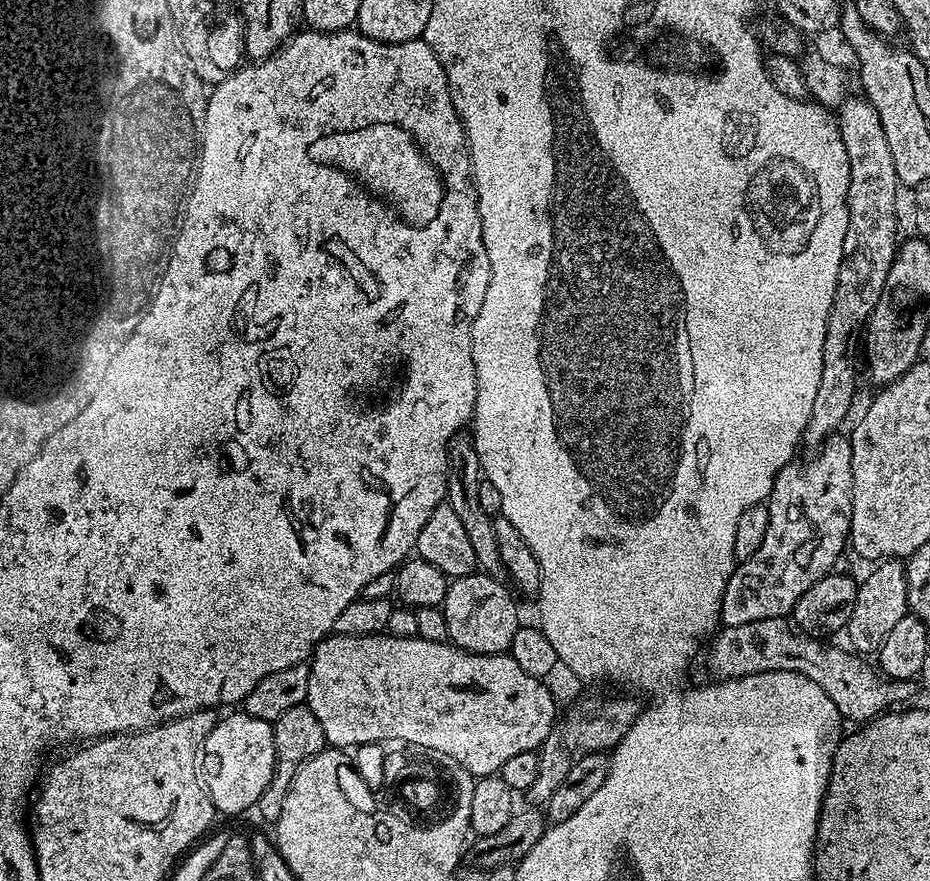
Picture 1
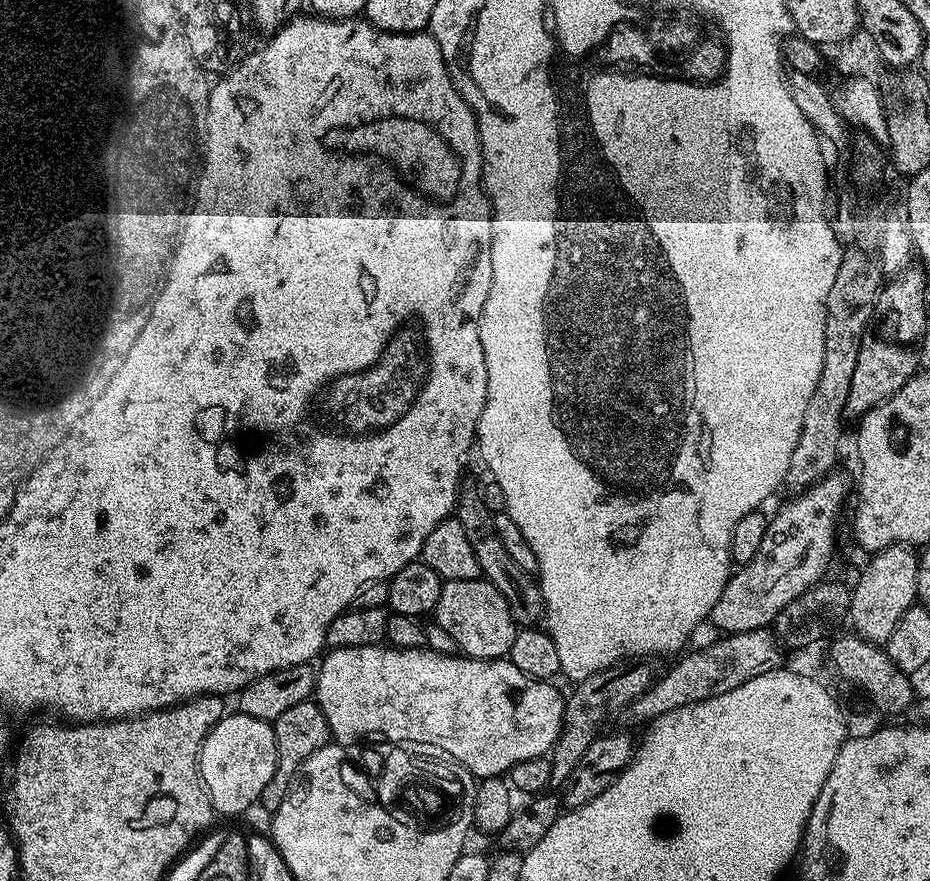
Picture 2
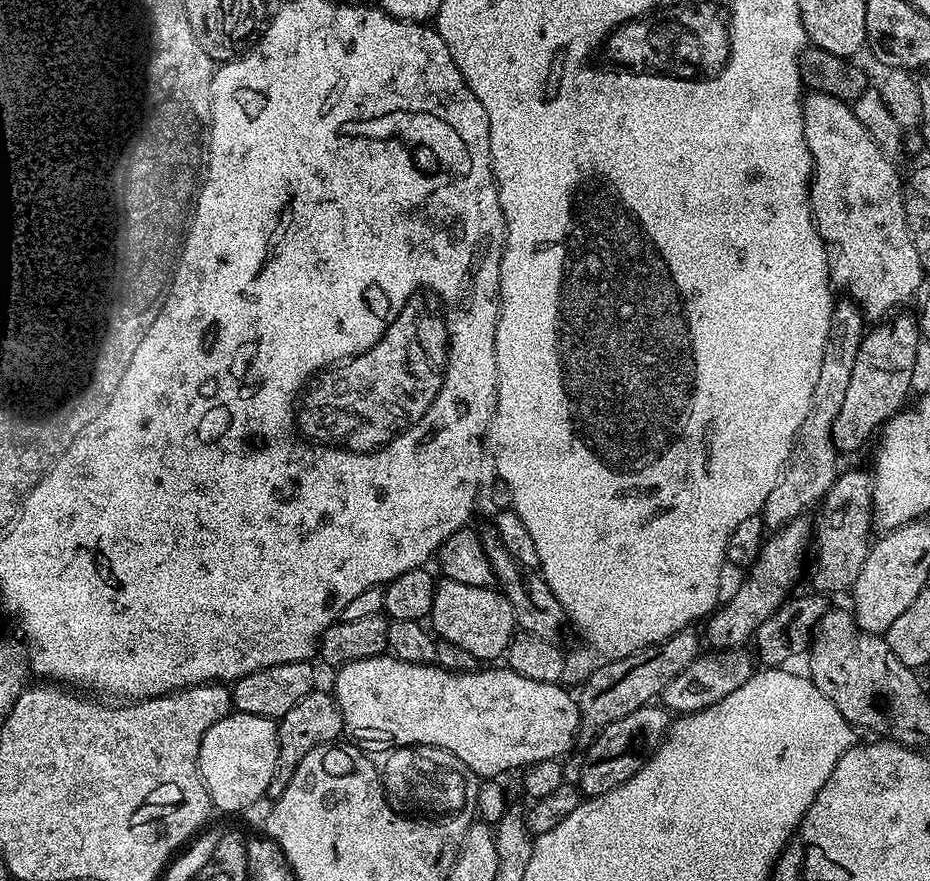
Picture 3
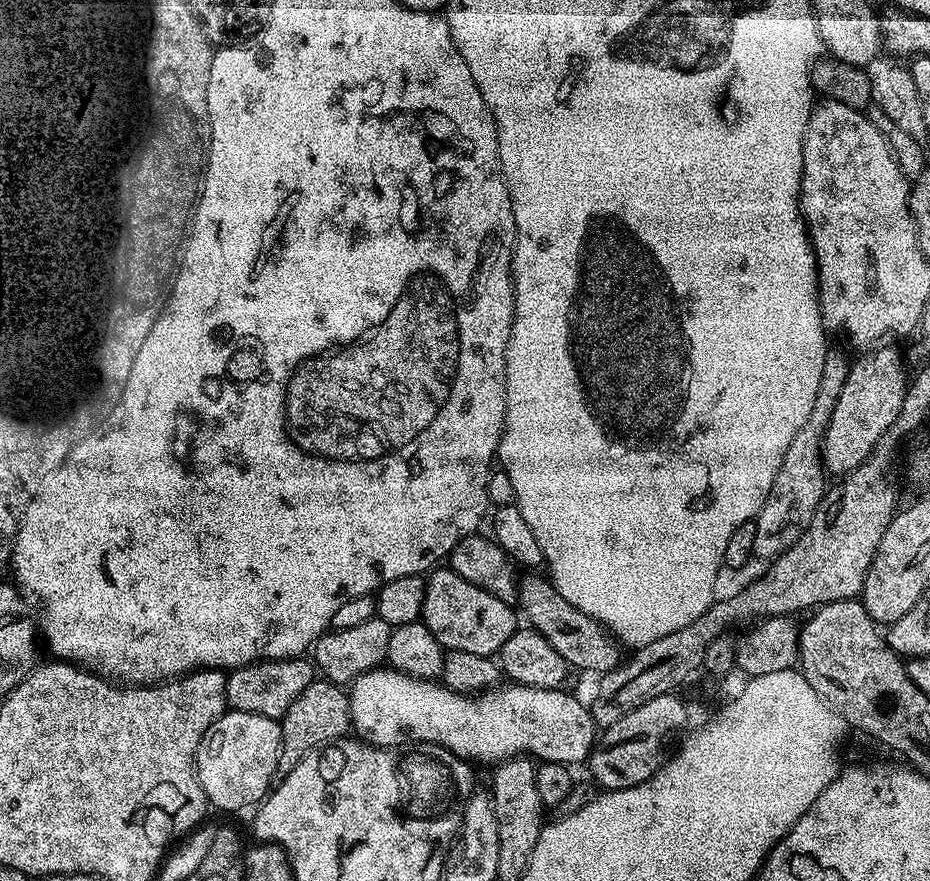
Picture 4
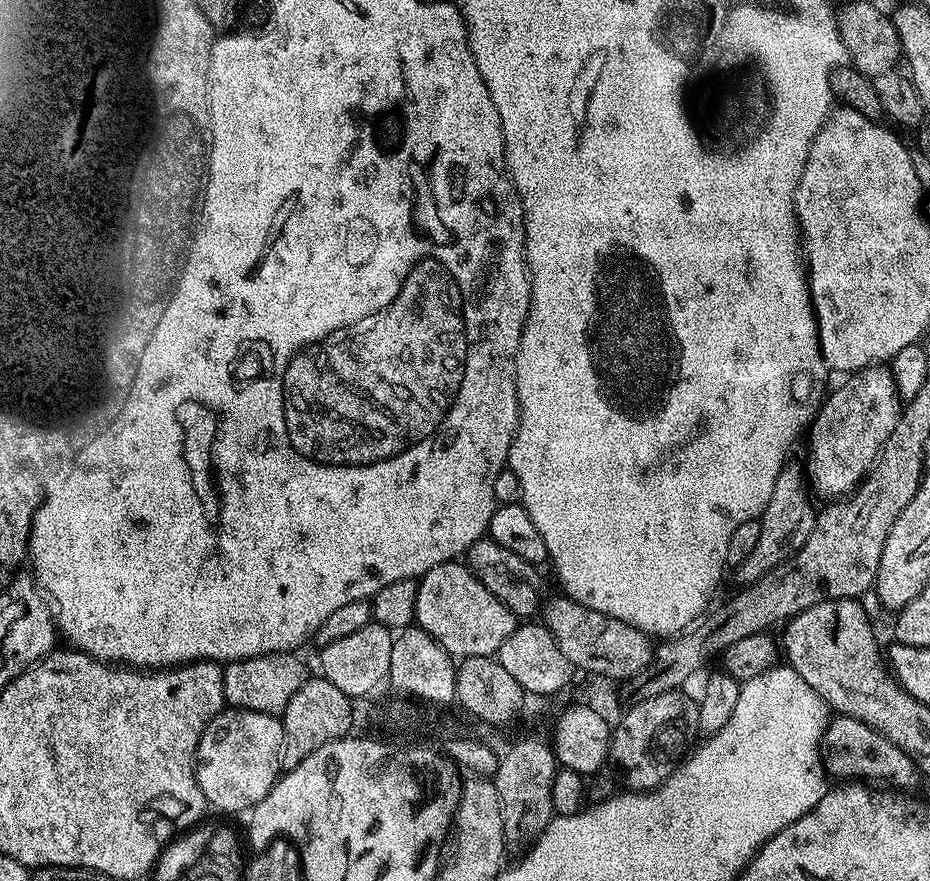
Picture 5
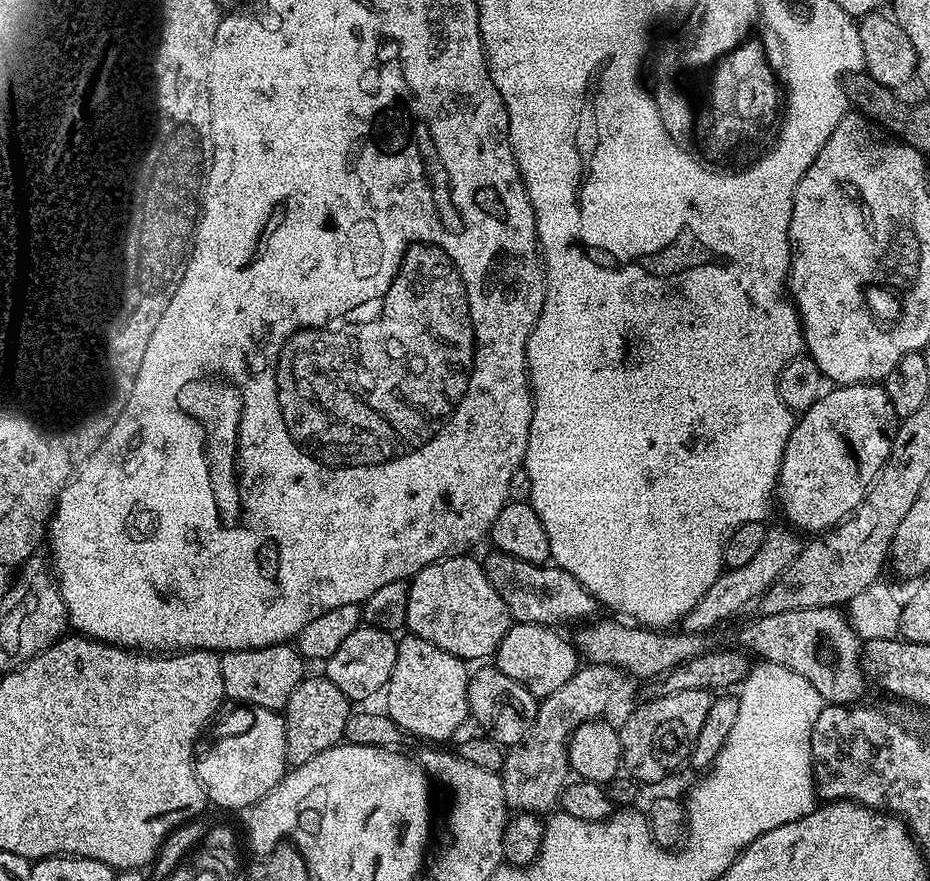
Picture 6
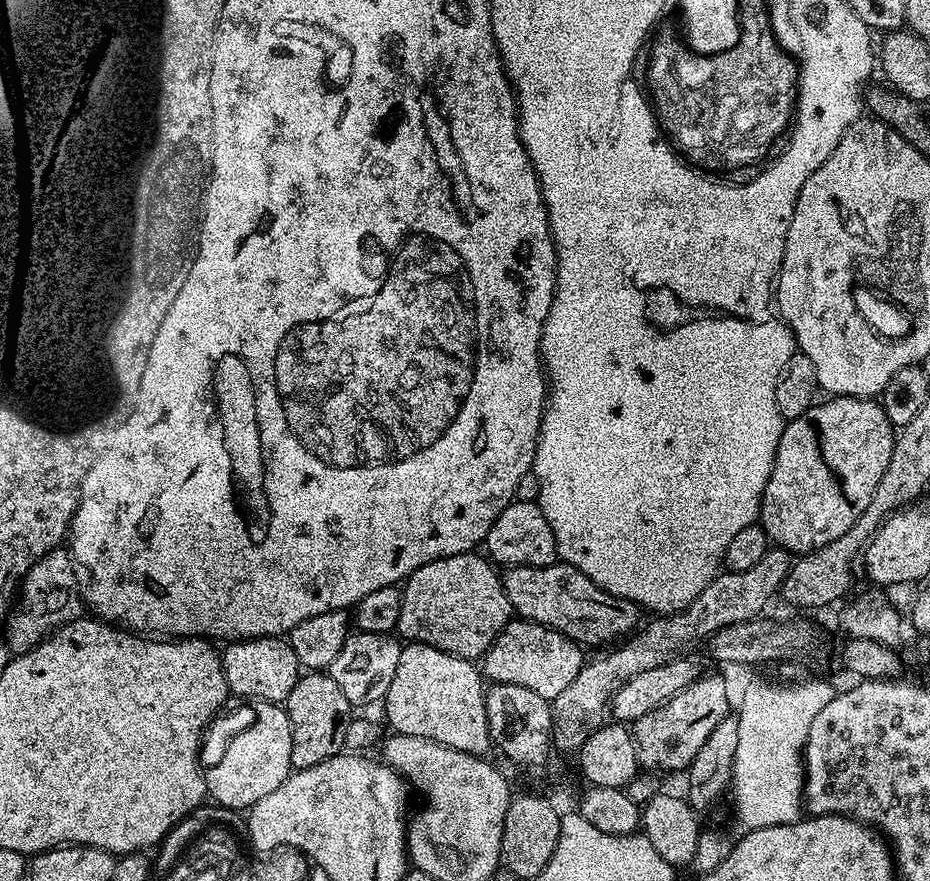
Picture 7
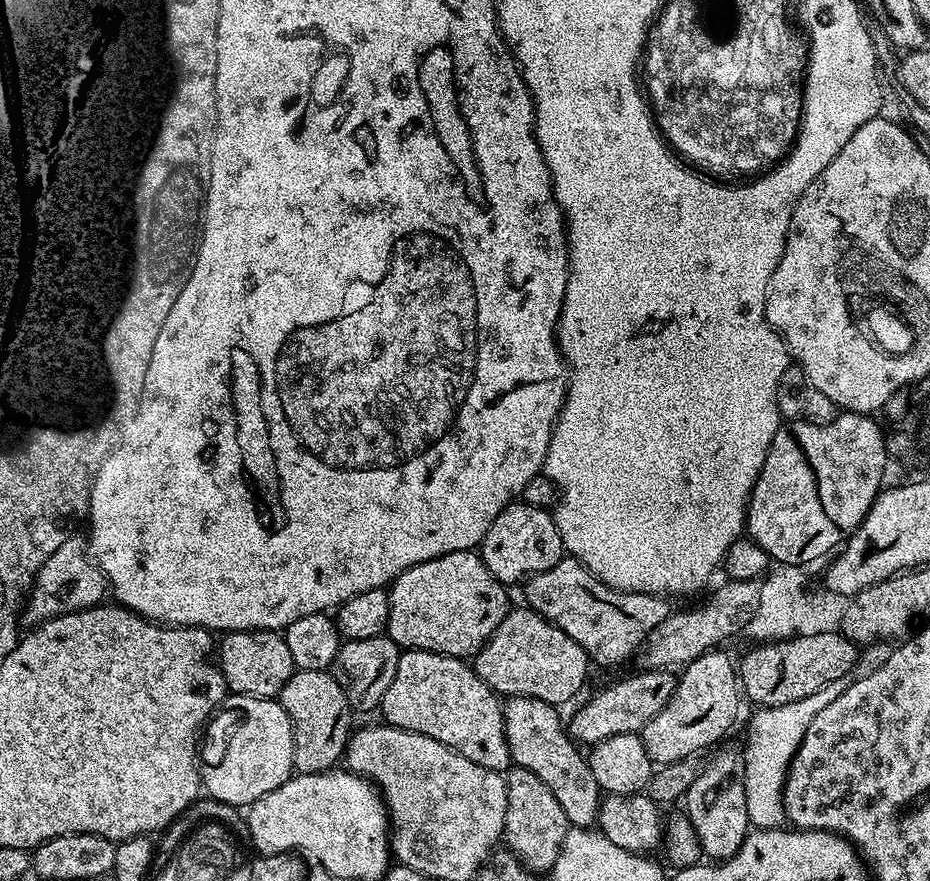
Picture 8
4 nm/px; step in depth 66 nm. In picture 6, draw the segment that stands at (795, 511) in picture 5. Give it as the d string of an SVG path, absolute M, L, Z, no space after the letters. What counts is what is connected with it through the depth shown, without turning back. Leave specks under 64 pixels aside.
M769 527L766 542L762 542L762 547L758 549L758 554L753 560L746 562L746 566L741 568L721 571L714 586L710 586L710 590L706 590L706 594L702 594L698 606L694 606L694 610L685 614L682 621L683 631L711 633L711 628L716 628L723 620L738 615L747 604L755 605L767 592L768 587L784 573L786 566L790 566L790 562L794 562L794 558L798 558L802 540L799 540L801 537L791 527L788 528Z

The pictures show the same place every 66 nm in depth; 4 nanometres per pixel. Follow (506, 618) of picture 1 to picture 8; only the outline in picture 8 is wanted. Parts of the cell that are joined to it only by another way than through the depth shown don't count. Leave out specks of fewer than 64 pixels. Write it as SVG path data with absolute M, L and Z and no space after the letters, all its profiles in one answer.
M469 550L467 552L451 552L445 556L439 556L430 562L422 562L410 570L406 570L399 578L392 581L390 591L388 592L388 597L391 600L391 616L388 619L388 631L386 634L399 648L401 648L401 650L417 648L418 650L426 650L427 652L437 652L443 656L458 656L461 658L471 657L473 654L479 652L481 646L491 638L494 634L494 630L498 630L498 626L506 618L506 614L510 610L508 592L509 589L501 584L498 578L494 578L494 574L490 574L490 570L485 566L484 559L481 558L479 551Z

